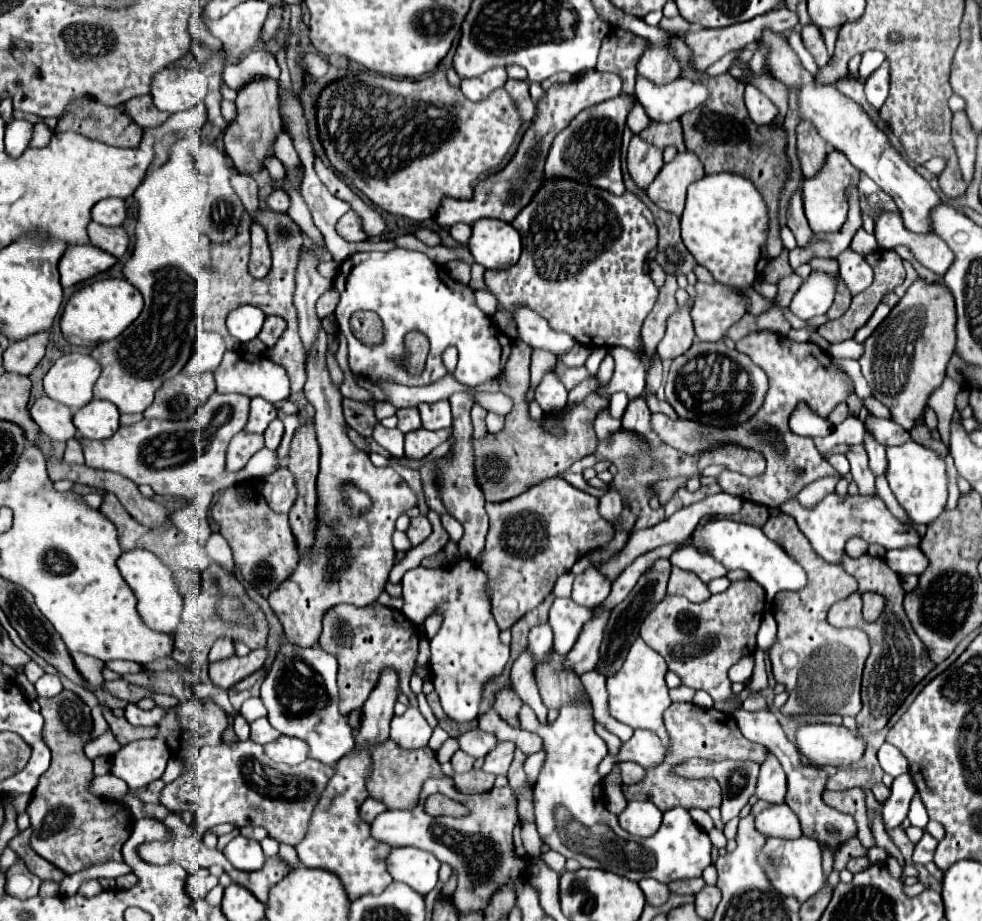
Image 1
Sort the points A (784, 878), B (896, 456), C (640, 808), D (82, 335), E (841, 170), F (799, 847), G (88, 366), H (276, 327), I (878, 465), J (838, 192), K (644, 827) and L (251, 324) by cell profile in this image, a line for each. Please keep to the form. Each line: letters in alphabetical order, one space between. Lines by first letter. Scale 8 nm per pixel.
A F
B
C K
D
E J
G
H
I
L

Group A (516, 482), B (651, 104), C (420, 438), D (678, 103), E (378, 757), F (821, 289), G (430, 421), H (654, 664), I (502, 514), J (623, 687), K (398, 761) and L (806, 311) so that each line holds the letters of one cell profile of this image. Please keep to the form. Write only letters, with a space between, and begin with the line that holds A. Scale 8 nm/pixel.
A
B D
C
E K
F L
G
H J
I

